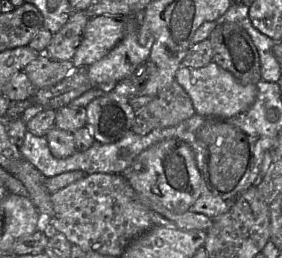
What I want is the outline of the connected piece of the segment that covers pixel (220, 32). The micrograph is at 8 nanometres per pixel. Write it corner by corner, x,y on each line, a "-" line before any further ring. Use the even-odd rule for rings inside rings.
233,22
217,23
208,37
212,46
212,62
231,73
241,84
256,84
261,80
261,66
258,51
247,33

